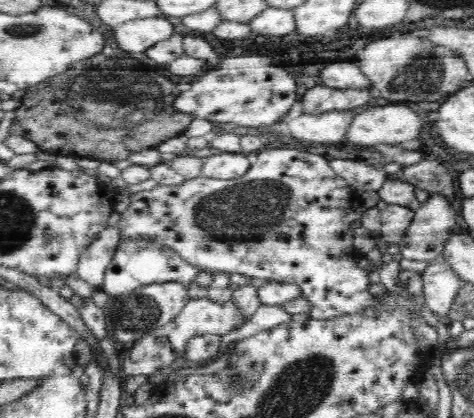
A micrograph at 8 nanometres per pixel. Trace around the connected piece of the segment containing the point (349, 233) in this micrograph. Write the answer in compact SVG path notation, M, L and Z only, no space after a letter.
M274 148L274 150L262 150L256 156L256 162L248 168L248 172L244 176L232 178L232 180L218 180L216 178L206 178L205 176L197 176L192 179L185 179L180 186L162 186L157 184L152 190L135 192L130 195L130 204L128 208L121 213L118 228L123 240L139 239L148 243L156 243L160 247L164 246L175 251L184 261L198 267L200 270L214 273L228 273L229 275L245 275L255 279L271 280L276 283L294 283L300 287L301 294L305 300L311 303L310 317L316 319L330 319L342 317L345 315L361 314L367 307L379 306L379 300L376 300L368 291L371 282L368 279L368 273L364 269L358 267L359 256L354 247L354 230L360 228L362 221L362 213L366 210L359 201L358 194L344 179L340 180L340 176L328 164L328 158L322 158L318 154L310 154L310 152L300 152L294 148Z

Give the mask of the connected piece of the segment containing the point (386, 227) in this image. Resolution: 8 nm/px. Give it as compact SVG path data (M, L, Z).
M388 205L381 210L382 236L389 245L400 245L414 218L414 211L400 205Z

